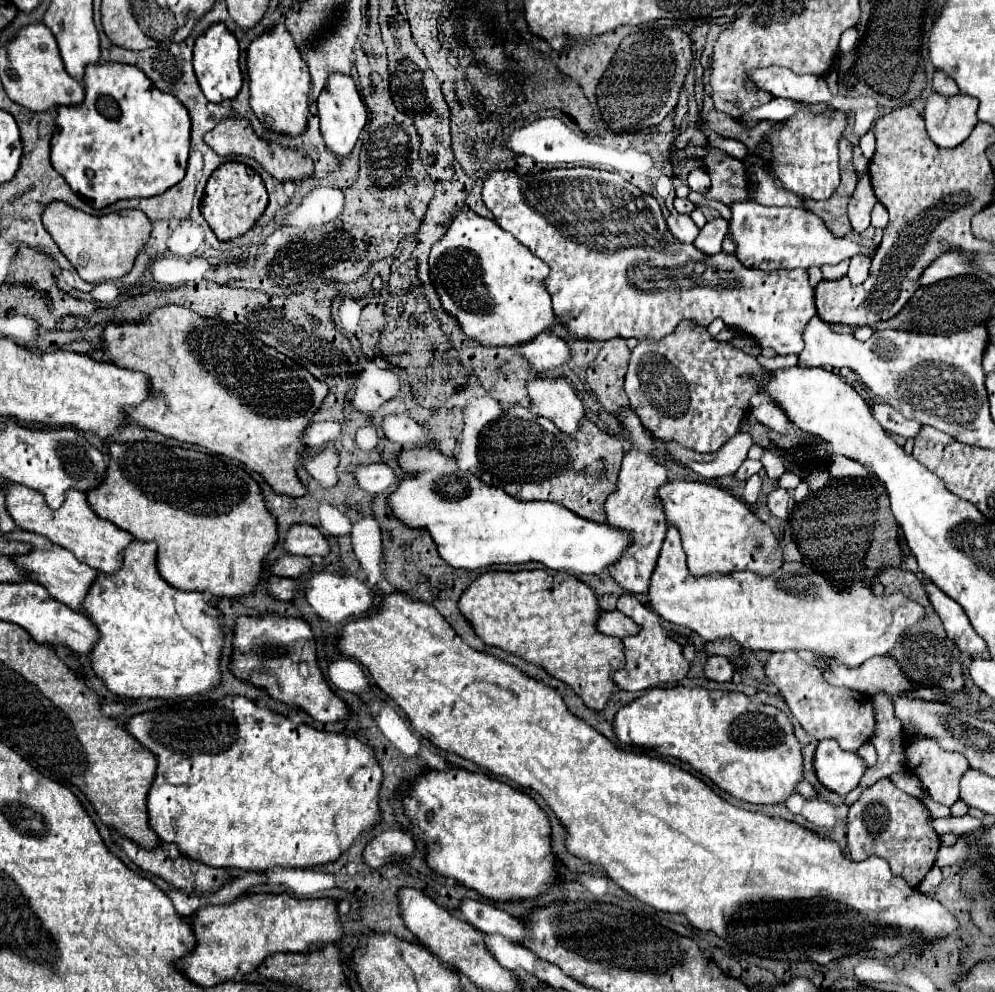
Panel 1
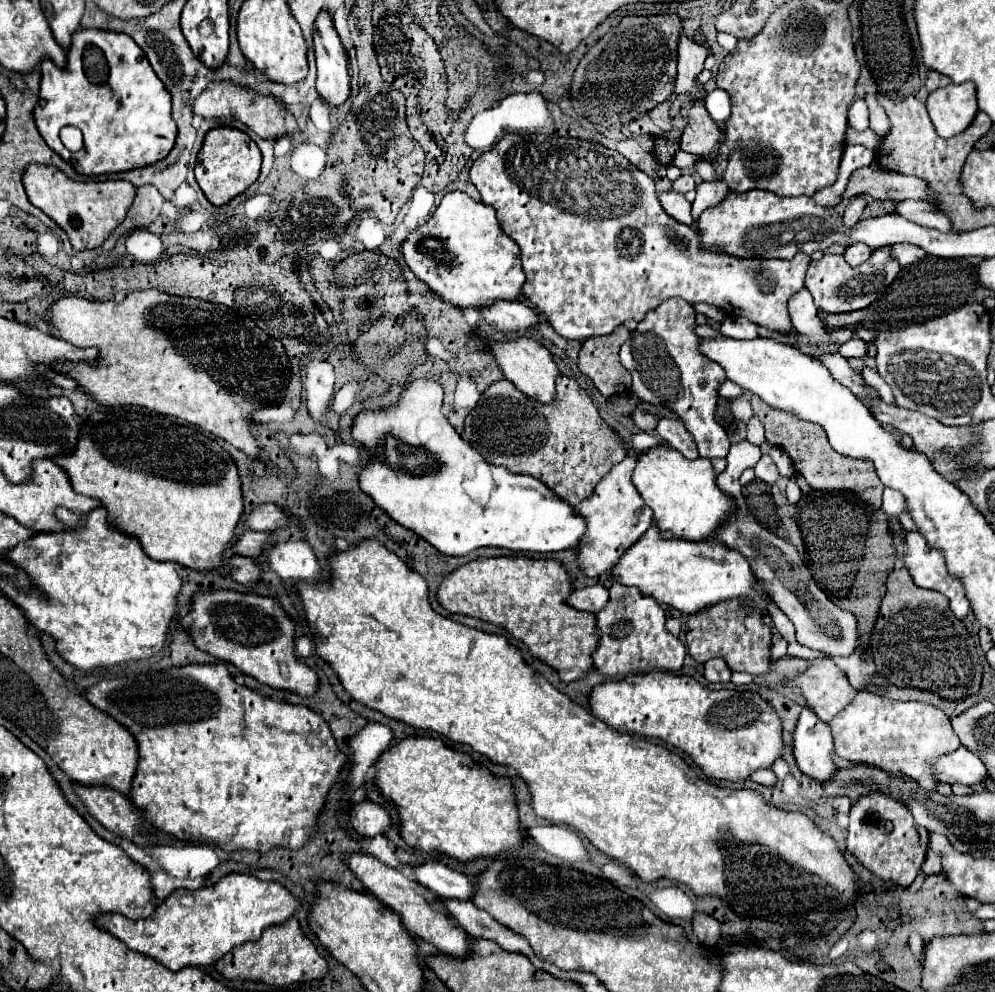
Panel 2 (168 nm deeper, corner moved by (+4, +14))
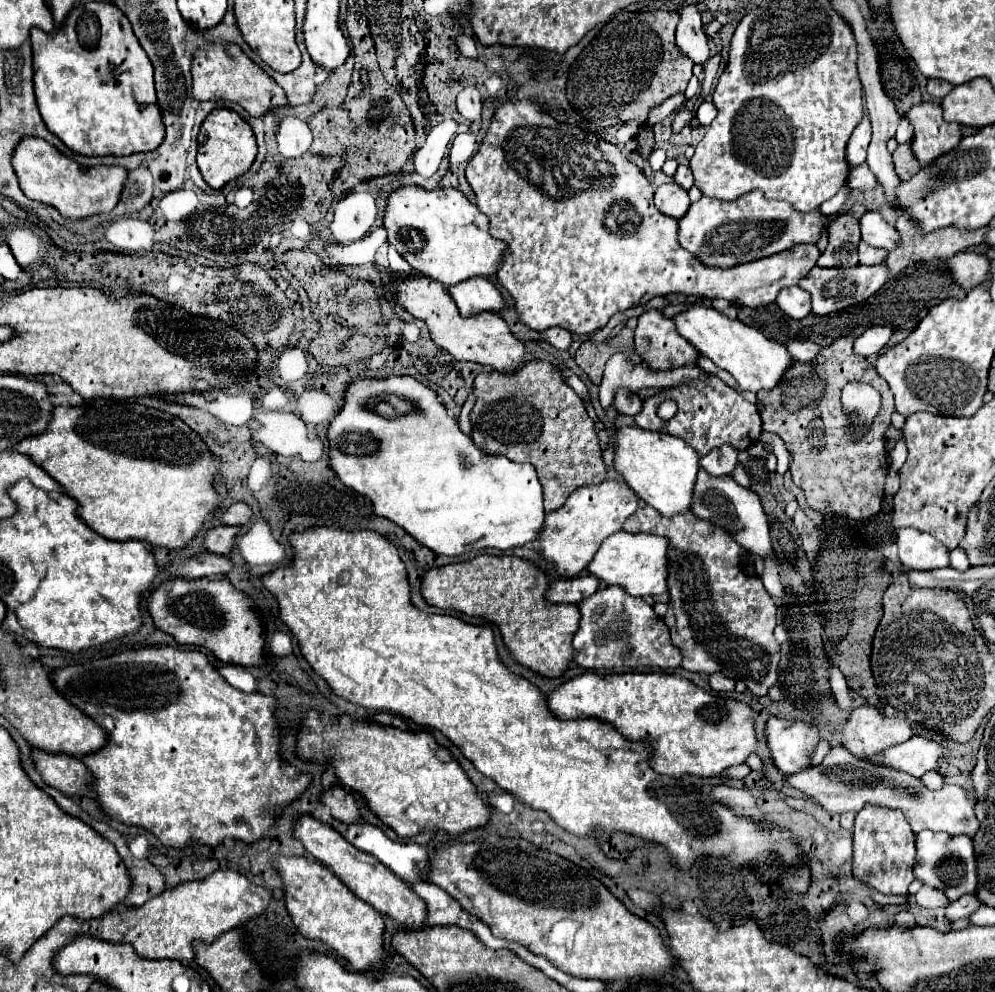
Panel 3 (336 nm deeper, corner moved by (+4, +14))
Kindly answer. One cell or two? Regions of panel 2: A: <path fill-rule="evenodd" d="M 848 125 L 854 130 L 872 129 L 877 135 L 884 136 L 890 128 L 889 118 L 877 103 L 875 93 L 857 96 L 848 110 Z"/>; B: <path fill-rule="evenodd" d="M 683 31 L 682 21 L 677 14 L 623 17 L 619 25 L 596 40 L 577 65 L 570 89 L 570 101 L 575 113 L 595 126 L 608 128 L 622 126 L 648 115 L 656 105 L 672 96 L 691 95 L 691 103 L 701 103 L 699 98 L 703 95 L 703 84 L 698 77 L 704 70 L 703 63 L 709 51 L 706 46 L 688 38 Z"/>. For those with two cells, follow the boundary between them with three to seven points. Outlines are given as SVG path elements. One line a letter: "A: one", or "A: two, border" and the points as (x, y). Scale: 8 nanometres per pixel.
A: two, border (863, 96), (867, 108), (869, 126)
B: two, border (683, 34), (677, 43), (677, 72), (673, 90), (675, 95)

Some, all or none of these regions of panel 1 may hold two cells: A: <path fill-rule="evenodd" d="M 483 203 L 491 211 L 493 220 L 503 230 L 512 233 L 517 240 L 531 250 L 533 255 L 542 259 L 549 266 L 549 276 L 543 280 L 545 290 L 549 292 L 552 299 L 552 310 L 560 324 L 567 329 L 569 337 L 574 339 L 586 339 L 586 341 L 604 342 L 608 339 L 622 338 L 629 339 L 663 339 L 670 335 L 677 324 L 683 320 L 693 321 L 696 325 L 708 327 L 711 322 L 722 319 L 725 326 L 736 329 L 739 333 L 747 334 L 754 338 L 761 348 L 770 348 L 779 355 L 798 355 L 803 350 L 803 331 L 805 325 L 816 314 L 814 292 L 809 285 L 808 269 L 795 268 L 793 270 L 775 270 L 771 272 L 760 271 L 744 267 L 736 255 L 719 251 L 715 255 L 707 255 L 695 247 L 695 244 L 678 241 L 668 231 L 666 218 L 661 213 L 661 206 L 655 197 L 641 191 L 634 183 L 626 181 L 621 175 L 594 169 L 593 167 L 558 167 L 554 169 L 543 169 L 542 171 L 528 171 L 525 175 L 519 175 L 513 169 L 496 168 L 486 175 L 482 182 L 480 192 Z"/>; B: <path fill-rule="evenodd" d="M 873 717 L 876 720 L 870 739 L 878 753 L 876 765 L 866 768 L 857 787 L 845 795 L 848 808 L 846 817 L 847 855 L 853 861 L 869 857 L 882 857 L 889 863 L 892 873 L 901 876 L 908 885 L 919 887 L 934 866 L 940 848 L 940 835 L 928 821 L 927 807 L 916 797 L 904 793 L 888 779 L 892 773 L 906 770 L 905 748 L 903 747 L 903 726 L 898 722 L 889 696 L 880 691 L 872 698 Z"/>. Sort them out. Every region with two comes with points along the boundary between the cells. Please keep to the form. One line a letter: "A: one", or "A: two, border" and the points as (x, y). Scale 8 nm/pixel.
A: one
B: two, border (887, 778), (882, 776), (868, 786), (848, 808)

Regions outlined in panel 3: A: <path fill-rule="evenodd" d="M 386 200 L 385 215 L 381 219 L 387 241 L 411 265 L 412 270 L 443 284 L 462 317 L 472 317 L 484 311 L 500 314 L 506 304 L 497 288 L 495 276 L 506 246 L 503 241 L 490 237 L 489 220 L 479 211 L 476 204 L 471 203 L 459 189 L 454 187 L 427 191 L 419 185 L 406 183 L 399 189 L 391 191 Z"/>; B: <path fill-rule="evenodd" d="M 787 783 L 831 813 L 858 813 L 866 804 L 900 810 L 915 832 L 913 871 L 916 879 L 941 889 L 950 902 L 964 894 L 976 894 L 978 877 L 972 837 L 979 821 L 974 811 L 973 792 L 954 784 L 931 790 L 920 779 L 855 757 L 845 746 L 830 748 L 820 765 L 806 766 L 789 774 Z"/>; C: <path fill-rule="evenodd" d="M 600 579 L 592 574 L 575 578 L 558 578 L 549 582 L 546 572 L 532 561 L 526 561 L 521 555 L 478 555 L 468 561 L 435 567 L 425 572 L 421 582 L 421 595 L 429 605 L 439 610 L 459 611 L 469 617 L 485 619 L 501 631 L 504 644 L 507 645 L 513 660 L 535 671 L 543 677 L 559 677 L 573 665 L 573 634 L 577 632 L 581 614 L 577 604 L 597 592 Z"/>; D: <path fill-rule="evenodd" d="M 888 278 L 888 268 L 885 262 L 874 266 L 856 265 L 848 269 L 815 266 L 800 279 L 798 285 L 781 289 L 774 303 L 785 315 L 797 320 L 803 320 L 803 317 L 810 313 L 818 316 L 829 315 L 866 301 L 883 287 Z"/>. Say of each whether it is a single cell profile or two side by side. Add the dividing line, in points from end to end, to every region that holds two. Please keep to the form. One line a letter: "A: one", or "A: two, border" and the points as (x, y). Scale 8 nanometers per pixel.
A: two, border (494, 281), (484, 276), (470, 276), (446, 287)
B: two, border (915, 833), (923, 829), (929, 829), (945, 831), (951, 834), (966, 834), (971, 838)
C: two, border (550, 582), (544, 592), (544, 597), (547, 600), (553, 603), (566, 602), (576, 604)
D: two, border (797, 285), (810, 296), (810, 312)

